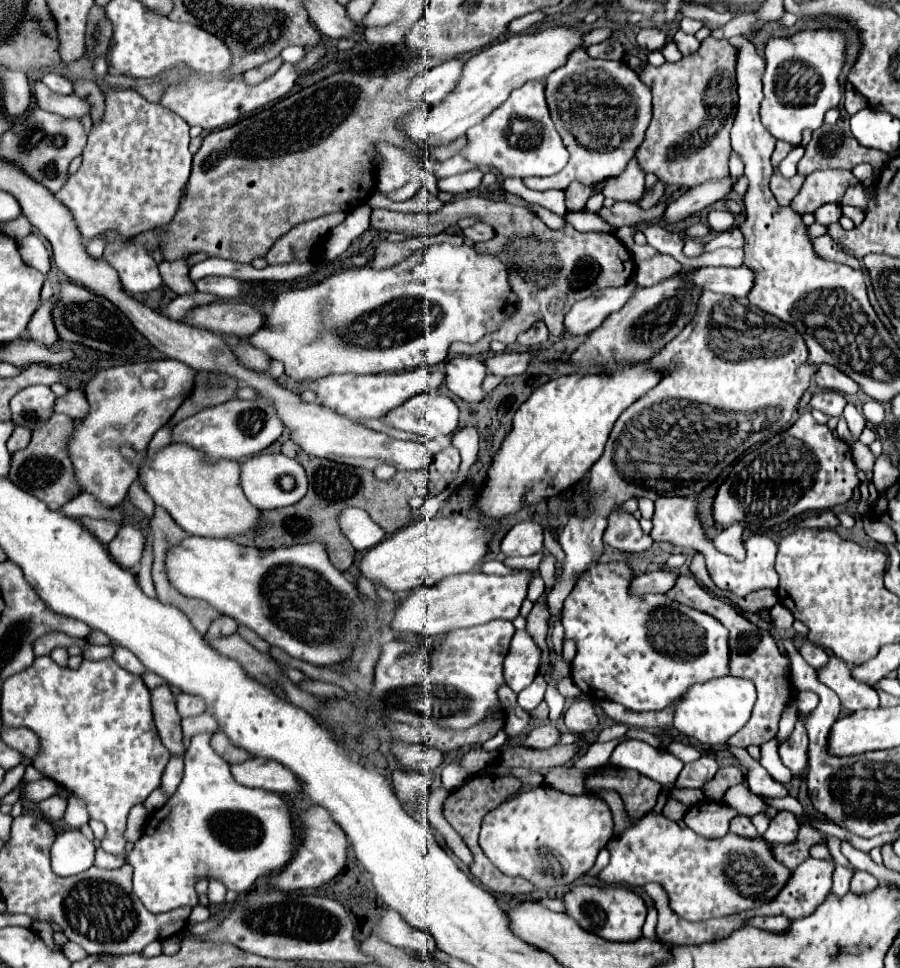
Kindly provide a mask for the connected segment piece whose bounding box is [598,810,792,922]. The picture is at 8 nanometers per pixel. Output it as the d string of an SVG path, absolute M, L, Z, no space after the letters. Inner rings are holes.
M654 810L634 820L634 824L626 828L622 834L618 834L616 838L612 838L606 844L606 848L610 852L610 864L602 868L598 874L598 878L604 884L642 886L644 882L658 882L670 900L670 908L678 916L692 922L756 910L762 904L768 904L768 900L774 900L780 894L780 888L784 888L784 884L792 876L792 870L784 868L784 864L780 864L780 860L772 856L772 846L764 838L748 840L732 832L728 832L722 838L704 838L692 832L690 828L680 828L674 820L668 820Z

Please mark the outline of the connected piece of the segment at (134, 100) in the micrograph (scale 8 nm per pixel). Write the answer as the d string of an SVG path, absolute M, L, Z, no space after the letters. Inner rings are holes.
M108 90L106 92L106 112L98 126L92 126L88 144L82 152L82 166L76 174L70 176L66 186L56 194L64 202L82 232L84 238L94 238L106 230L114 230L124 238L134 238L140 232L168 224L180 204L182 190L190 178L192 154L188 150L190 126L176 112L164 108L162 104L152 104L144 100L134 90Z

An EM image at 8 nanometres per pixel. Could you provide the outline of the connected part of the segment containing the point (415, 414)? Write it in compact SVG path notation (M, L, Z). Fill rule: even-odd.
M416 394L384 418L396 430L404 430L422 438L452 436L458 428L458 406L452 398L440 394Z

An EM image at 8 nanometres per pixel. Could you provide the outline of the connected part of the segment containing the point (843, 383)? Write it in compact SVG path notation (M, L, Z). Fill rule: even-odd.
M820 364L818 366L814 382L816 382L818 388L836 390L844 396L854 396L854 394L860 392L860 386L850 376L846 376L844 372L840 372L836 366L830 366L830 364Z

